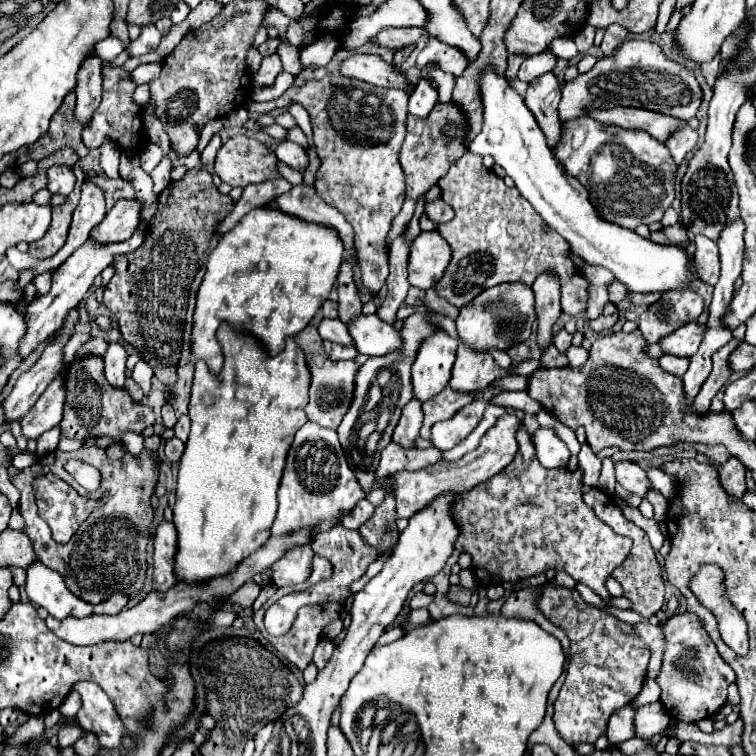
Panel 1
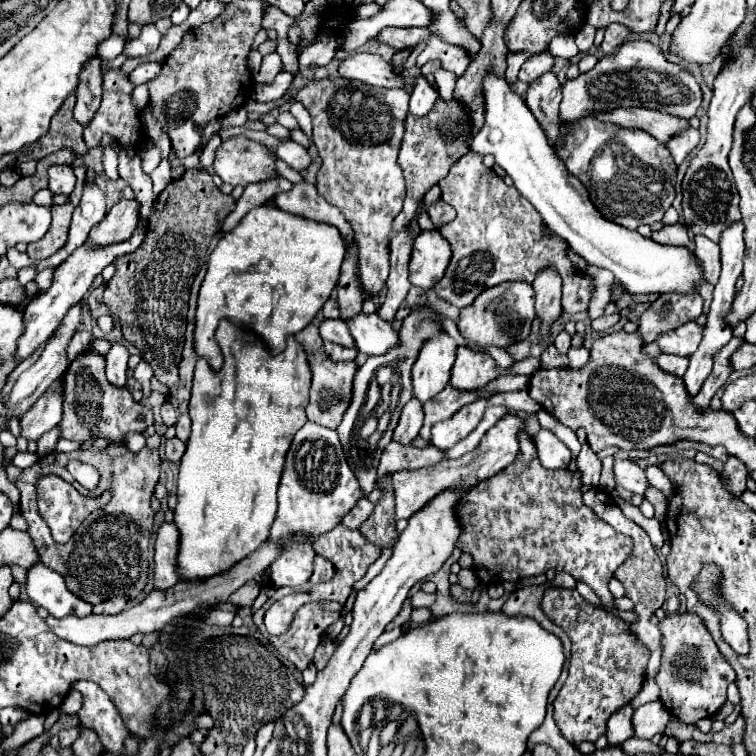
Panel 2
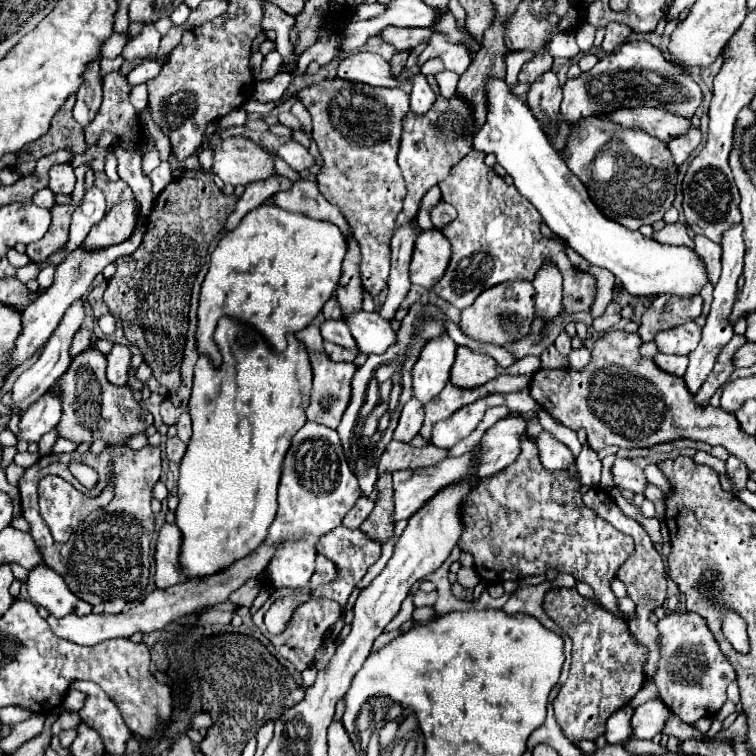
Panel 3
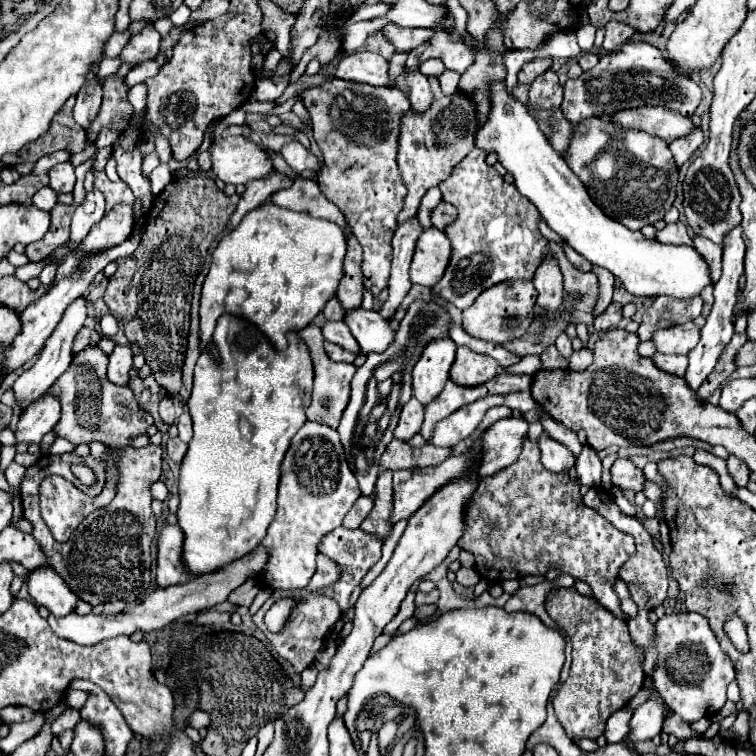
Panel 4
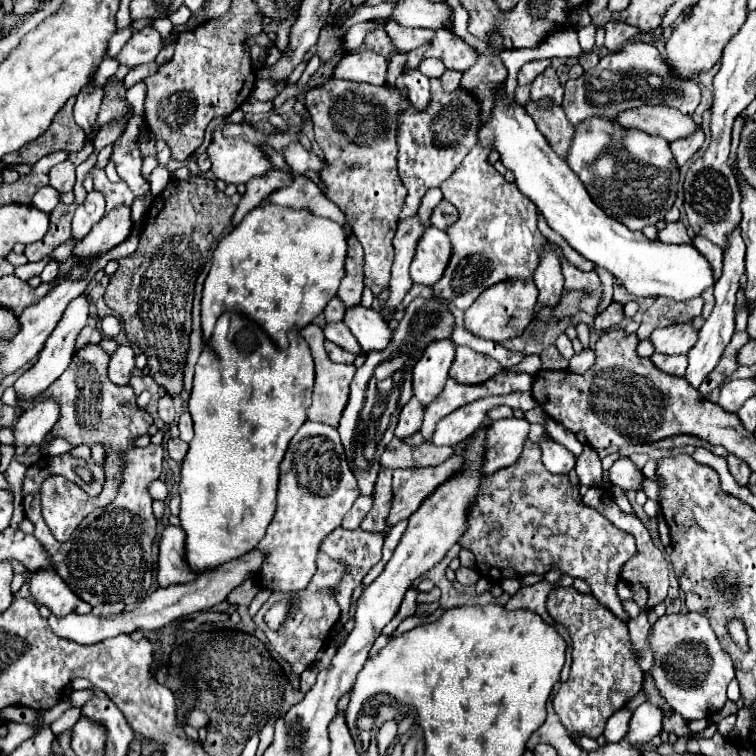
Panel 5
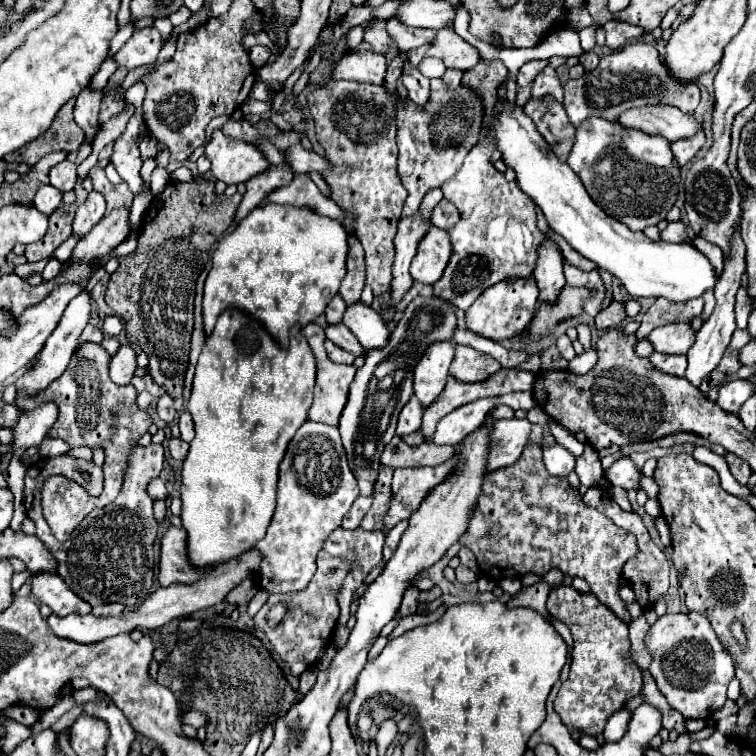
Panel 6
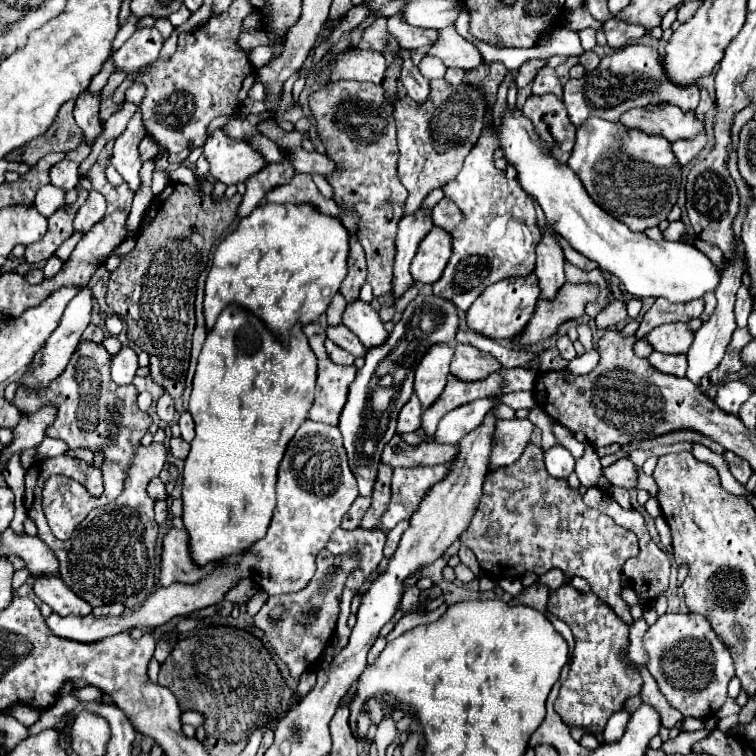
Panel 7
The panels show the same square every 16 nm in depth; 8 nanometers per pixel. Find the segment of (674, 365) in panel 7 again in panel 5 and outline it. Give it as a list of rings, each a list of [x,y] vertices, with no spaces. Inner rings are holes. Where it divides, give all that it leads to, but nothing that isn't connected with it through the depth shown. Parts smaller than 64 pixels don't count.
[[[658,352],[650,360],[656,364],[656,368],[660,368],[666,374],[674,374],[674,376],[684,376],[686,364],[688,364],[686,356],[666,356]]]

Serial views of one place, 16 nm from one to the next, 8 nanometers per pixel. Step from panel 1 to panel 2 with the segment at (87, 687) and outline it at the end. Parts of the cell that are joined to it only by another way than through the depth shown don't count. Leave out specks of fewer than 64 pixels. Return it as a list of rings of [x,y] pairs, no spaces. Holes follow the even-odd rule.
[[[76,682],[72,688],[82,694],[82,708],[78,712],[80,726],[94,730],[106,750],[122,752],[128,730],[124,730],[124,722],[116,716],[116,708],[106,692],[92,682]]]

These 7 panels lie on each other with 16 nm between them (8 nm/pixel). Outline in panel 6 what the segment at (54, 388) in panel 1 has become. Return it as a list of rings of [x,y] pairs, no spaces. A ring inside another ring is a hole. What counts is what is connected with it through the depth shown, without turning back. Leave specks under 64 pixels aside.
[[[44,402],[34,410],[24,412],[16,424],[12,448],[18,450],[28,446],[40,446],[48,430],[54,426],[56,418],[58,418],[58,406],[54,402]]]

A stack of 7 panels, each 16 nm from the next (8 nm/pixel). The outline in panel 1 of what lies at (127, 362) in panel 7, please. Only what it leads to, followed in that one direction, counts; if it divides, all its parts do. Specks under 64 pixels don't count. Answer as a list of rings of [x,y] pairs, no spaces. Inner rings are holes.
[[[108,344],[106,354],[102,356],[104,360],[104,376],[110,386],[122,388],[124,386],[124,370],[126,370],[126,356],[128,352],[120,344]]]

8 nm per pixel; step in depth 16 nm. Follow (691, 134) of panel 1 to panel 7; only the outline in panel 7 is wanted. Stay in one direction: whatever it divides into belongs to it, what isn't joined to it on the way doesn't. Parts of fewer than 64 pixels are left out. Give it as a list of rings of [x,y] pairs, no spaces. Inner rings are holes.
[[[694,136],[692,140],[678,140],[672,144],[672,152],[678,160],[680,166],[688,164],[690,160],[694,160],[698,156],[698,152],[704,148],[706,144],[706,136]]]

